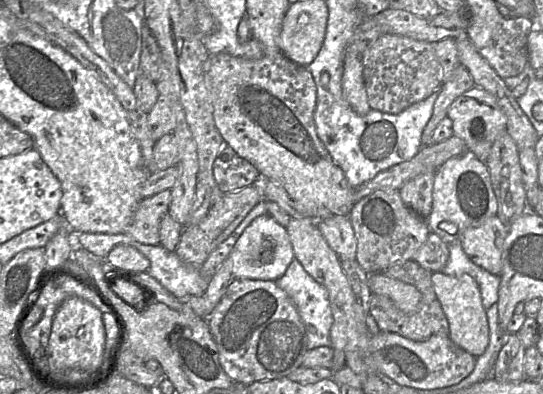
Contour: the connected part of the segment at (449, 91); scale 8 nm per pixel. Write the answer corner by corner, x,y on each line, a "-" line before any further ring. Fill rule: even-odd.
461,63
453,70
450,78
442,82
437,91
432,116
422,132
423,146
432,144
434,130
447,116
447,110
454,100
474,86
472,76

